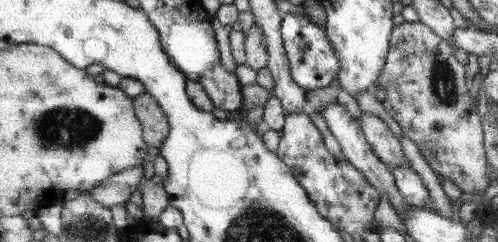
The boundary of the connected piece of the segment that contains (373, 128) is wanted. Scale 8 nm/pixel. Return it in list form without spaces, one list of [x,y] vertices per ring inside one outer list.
[[[361,112],[358,124],[372,153],[389,169],[409,165],[409,160],[402,154],[399,139],[380,118]]]

